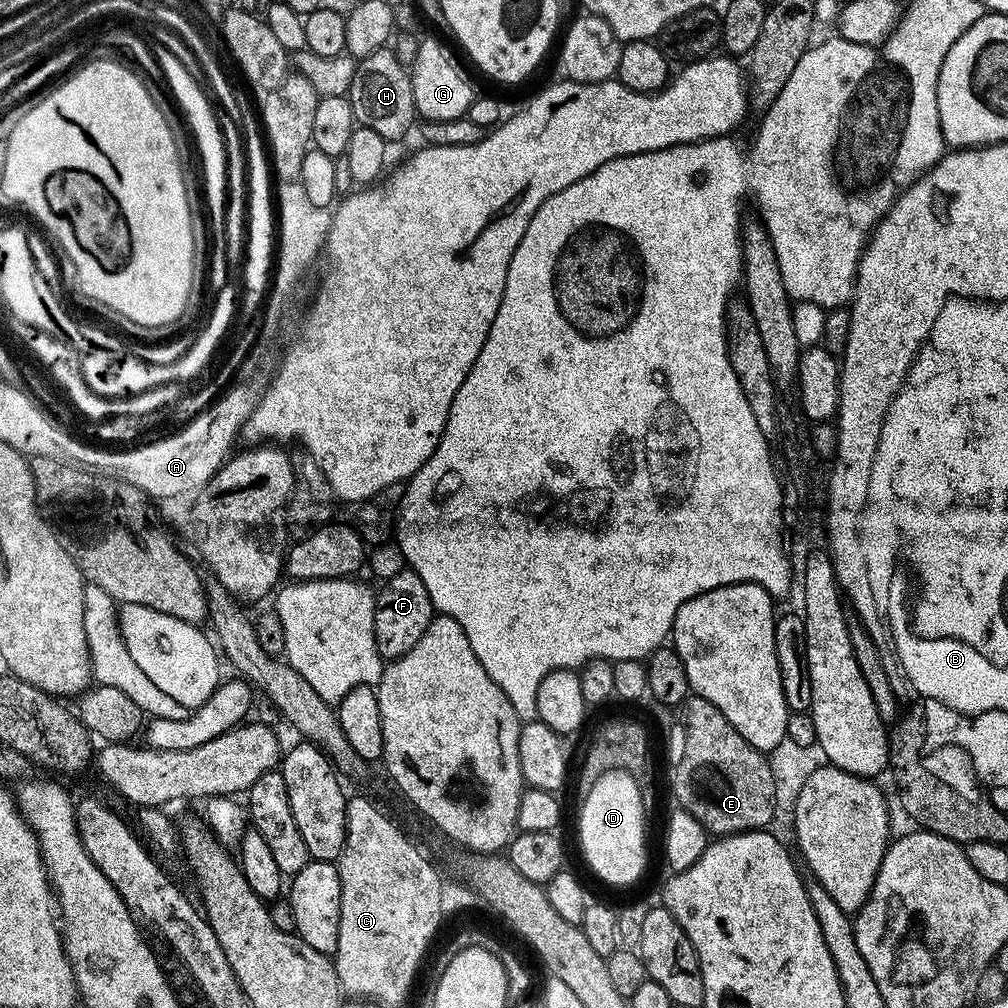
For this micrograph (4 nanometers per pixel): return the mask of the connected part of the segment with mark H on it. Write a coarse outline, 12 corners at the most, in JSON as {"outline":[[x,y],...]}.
{"outline":[[388,46],[359,57],[357,125],[402,139],[418,120],[411,71]]}

